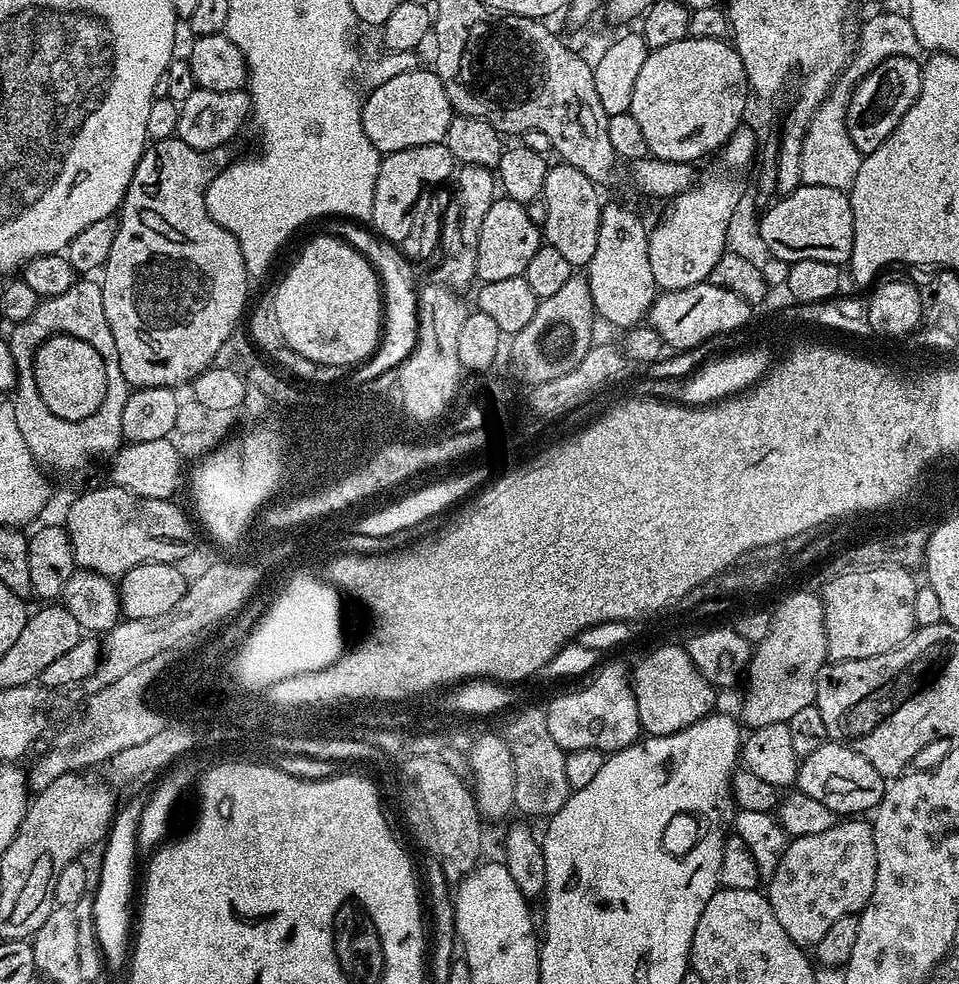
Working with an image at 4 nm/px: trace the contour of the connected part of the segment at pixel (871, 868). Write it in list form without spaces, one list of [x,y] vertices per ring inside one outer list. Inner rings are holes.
[[[844,818],[822,834],[789,839],[777,868],[766,884],[774,918],[798,947],[815,949],[816,943],[838,918],[855,916],[874,894],[878,854],[874,850],[872,825],[864,818]]]

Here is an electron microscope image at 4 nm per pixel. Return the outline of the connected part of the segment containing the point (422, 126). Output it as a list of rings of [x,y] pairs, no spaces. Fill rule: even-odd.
[[[423,66],[369,91],[363,97],[360,113],[366,138],[374,142],[379,152],[387,154],[410,150],[414,146],[441,143],[452,121],[454,109],[446,94],[446,86],[442,86],[442,78],[438,78],[434,70]]]

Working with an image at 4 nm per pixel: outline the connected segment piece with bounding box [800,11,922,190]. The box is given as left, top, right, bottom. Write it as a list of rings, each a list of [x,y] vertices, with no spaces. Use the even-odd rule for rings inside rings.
[[[903,11],[876,12],[861,28],[859,25],[858,39],[855,41],[854,51],[848,60],[848,64],[840,71],[840,77],[833,82],[832,89],[826,94],[826,98],[814,110],[814,114],[808,123],[806,134],[802,138],[801,184],[830,186],[831,188],[842,188],[845,190],[851,189],[862,159],[858,146],[854,146],[854,142],[850,142],[850,130],[846,130],[846,110],[850,110],[850,98],[854,94],[856,83],[862,78],[866,78],[866,74],[870,74],[870,70],[874,70],[874,66],[878,66],[878,62],[882,62],[886,58],[894,58],[895,56],[919,57],[921,52],[922,49],[918,42],[918,37],[914,34],[914,26],[910,26],[908,17]]]

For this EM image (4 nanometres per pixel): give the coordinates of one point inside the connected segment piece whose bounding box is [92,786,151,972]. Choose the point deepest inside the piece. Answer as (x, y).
(111, 898)

